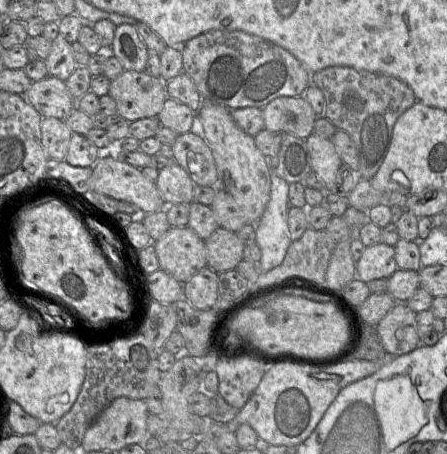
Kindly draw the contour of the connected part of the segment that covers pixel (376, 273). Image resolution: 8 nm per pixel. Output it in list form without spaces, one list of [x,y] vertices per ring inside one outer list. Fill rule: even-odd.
[[[382,242],[366,247],[355,264],[356,277],[366,283],[389,278],[398,269],[394,247]]]

